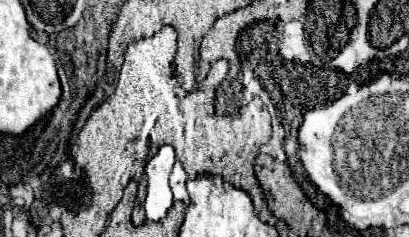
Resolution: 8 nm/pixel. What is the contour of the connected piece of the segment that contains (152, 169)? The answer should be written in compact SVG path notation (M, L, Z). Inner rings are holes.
M163 145L155 157L149 159L149 193L143 203L149 221L161 221L167 211L173 207L173 193L169 187L169 175L175 165L175 149L171 145Z

